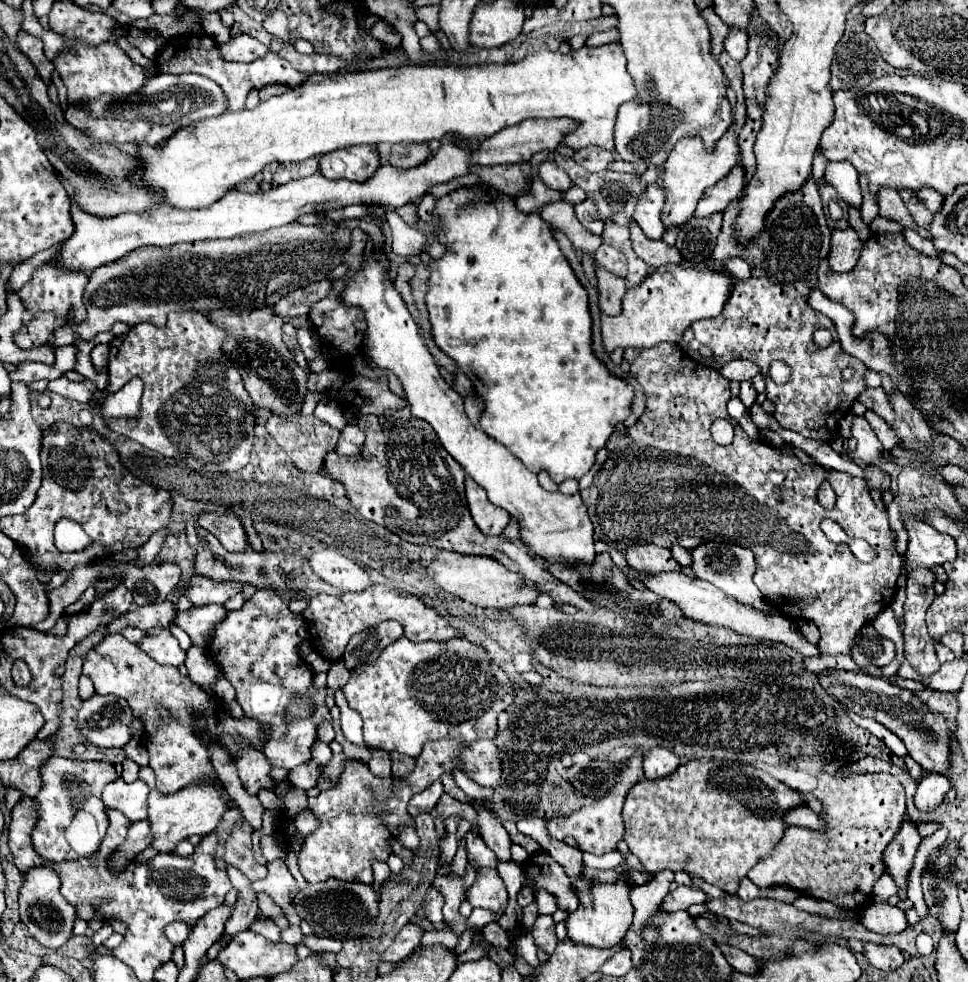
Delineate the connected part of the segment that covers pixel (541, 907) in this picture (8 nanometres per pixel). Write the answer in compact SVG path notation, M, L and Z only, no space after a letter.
M537 890L535 893L535 902L539 914L546 915L546 912L554 912L557 909L555 897L551 896L548 892L545 892L545 890Z

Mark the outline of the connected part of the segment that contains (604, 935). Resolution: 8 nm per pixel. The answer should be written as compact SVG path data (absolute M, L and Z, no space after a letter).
M595 884L595 888L579 888L579 908L567 916L567 938L573 944L593 946L593 948L611 948L619 944L633 922L633 908L627 900L627 884Z

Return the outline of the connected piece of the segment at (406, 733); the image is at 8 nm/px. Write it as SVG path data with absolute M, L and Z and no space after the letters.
M405 636L387 646L377 660L359 664L349 682L343 686L345 698L353 710L357 710L365 722L363 734L369 748L397 750L401 754L417 758L425 742L455 738L463 744L471 744L481 738L497 736L497 716L503 712L515 694L513 682L505 670L497 666L485 648L471 644L467 638L455 638L449 642L411 642Z

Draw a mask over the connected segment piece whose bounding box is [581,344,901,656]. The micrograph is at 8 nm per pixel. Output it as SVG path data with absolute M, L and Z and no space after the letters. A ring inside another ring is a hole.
M657 344L647 352L627 350L623 358L631 364L631 374L643 386L647 404L639 424L625 428L619 440L607 442L605 448L609 456L605 464L597 472L591 488L581 490L581 498L589 510L597 540L607 542L619 552L625 552L627 546L639 542L653 542L663 548L679 544L687 550L695 548L695 544L701 544L703 540L723 540L745 546L755 554L755 584L765 602L791 620L813 622L821 632L819 656L837 652L851 654L861 626L871 622L893 602L901 568L901 556L895 550L895 538L887 512L875 506L867 490L867 482L843 472L827 470L827 480L837 494L837 502L833 508L823 508L817 500L817 492L825 476L823 468L803 464L793 454L781 454L767 444L753 442L733 418L733 442L729 446L715 444L709 428L715 418L729 418L729 380L723 380L723 376L719 376L713 368L691 360L677 344ZM775 484L785 490L779 502L773 494ZM825 518L835 520L847 536L867 540L875 548L877 558L863 564L853 556L847 544L829 542L821 530L821 522Z

